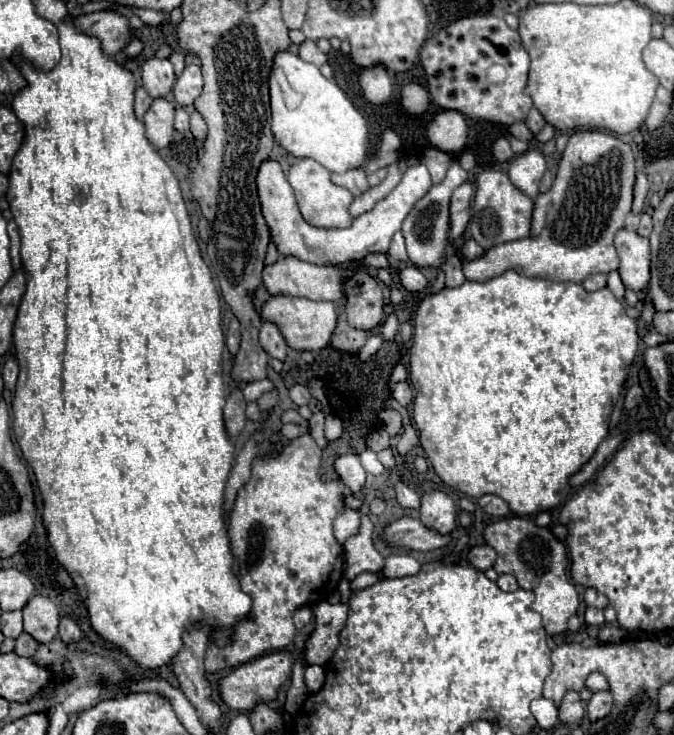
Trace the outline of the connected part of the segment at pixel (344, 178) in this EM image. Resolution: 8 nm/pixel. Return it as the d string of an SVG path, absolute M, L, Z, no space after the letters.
M355 169L355 171L347 171L347 173L333 173L331 179L335 181L335 185L343 185L347 187L355 197L363 195L367 189L369 189L369 183L367 183L367 175L363 169Z

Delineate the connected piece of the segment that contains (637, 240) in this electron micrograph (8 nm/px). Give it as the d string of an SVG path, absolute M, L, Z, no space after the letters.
M619 229L615 235L619 255L619 275L627 289L645 291L649 285L649 239L637 231Z

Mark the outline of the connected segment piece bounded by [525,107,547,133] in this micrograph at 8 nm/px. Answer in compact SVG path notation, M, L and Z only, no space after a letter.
M533 107L533 109L529 111L529 115L527 115L527 121L525 121L525 123L527 123L527 127L529 127L533 133L539 133L539 129L541 129L547 121L545 121L545 119L543 119L543 115Z

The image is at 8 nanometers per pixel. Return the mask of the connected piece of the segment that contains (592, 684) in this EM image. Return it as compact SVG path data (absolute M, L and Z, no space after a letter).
M591 673L591 675L587 677L585 685L587 685L587 689L591 689L593 693L595 693L595 691L603 691L603 689L609 689L609 685L607 685L607 679L605 679L601 673Z

